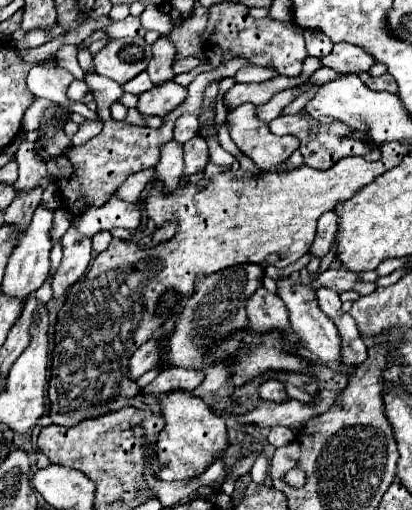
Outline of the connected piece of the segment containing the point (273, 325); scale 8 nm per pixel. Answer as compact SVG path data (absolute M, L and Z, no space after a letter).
M264 287L252 295L246 305L250 329L258 335L270 335L276 331L290 331L288 309L284 307L282 299L274 293L268 293Z

